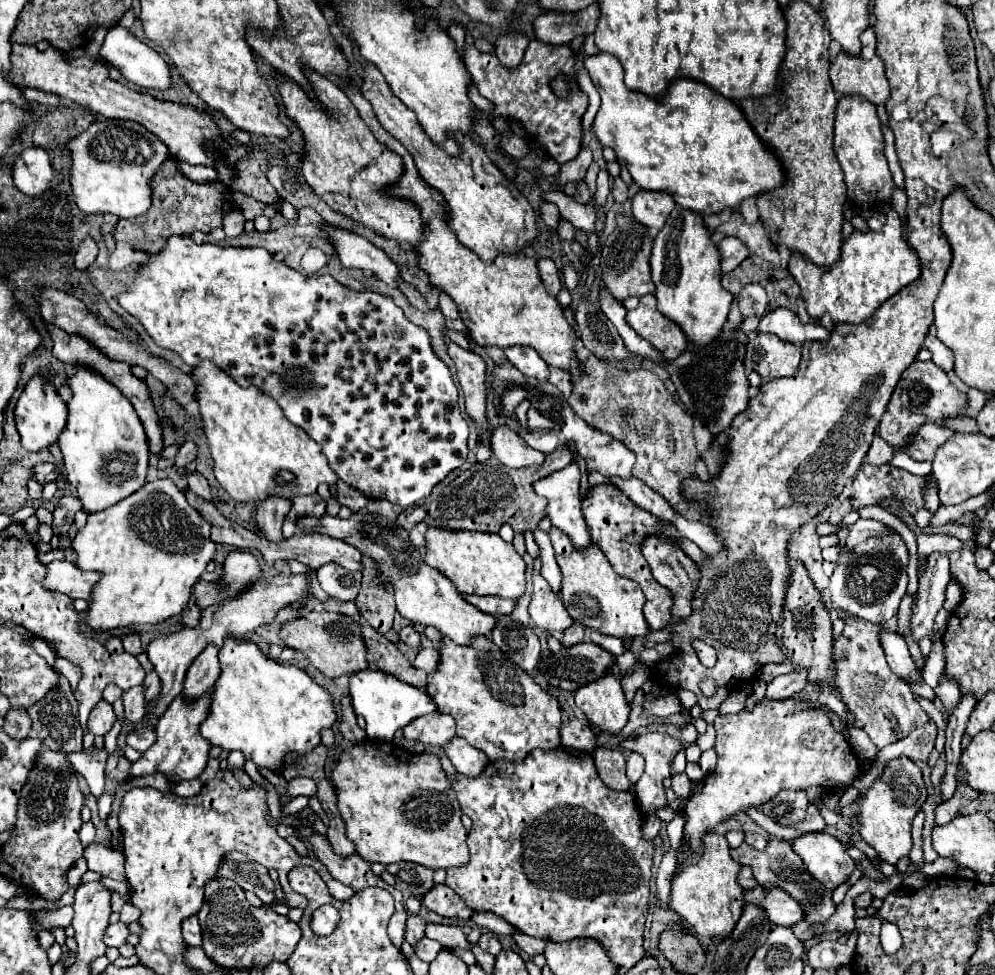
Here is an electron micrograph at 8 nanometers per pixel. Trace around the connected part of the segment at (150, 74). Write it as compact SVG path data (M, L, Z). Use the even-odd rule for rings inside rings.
M116 26L116 28L108 30L98 56L102 60L106 60L108 64L114 64L122 72L122 76L126 80L130 80L130 82L134 82L134 84L138 84L142 88L148 88L148 90L168 90L170 88L170 64L154 48L140 42L124 26Z

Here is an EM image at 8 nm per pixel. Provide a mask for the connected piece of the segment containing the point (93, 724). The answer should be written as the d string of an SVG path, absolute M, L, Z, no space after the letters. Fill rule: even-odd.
M100 700L94 710L90 712L90 718L88 718L88 730L96 736L104 736L112 724L116 720L116 714L112 710L112 704L108 704L106 700Z

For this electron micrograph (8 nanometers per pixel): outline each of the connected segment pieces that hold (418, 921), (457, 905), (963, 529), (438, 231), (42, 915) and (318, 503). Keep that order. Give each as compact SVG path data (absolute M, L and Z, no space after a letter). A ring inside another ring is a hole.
M408 916L408 922L406 922L406 942L410 946L418 944L426 934L424 934L424 928L426 928L426 922L420 918L420 916Z
M438 884L432 888L432 892L428 892L422 898L422 904L444 916L444 918L460 918L460 920L468 920L472 916L472 910L464 904L464 900L452 892L452 888L448 888L446 884Z
M965 513L962 516L962 519L958 522L949 522L941 527L932 528L932 527L925 527L923 531L926 534L947 534L951 536L955 536L959 540L965 541L969 538L973 538L974 540L977 537L977 532L974 532L969 527L970 518L973 517L973 513Z
M352 80L350 86L342 84L342 90L352 100L360 118L374 132L374 136L382 144L392 148L392 152L398 152L402 156L404 176L400 178L400 184L392 186L392 192L394 196L416 202L422 214L430 214L430 222L424 224L424 238L418 244L420 268L424 268L430 274L430 282L434 286L448 292L450 298L456 302L464 326L470 332L470 338L480 346L498 346L498 348L510 348L516 344L532 346L546 360L548 366L558 366L568 372L572 370L574 364L582 368L580 360L576 358L576 342L580 340L576 324L570 324L570 320L564 314L564 306L554 296L548 296L548 292L544 292L544 284L540 284L540 274L536 268L536 258L522 254L514 256L500 254L494 260L494 264L484 264L470 248L464 248L464 244L456 240L456 234L448 226L446 218L448 206L444 198L440 198L440 192L424 184L410 152L400 144L400 140L388 136L388 132L380 128L380 122L376 120L372 106L360 94L358 80Z
M64 906L60 910L40 910L40 912L36 912L36 920L42 922L42 926L48 930L52 926L66 928L72 922L72 906Z
M318 494L298 496L292 508L296 516L324 516L326 514L326 502Z

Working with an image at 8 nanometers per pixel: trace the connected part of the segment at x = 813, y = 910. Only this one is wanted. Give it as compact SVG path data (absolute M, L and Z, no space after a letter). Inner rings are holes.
M772 840L768 842L766 850L754 850L750 848L746 842L734 850L730 850L732 858L744 866L750 866L758 884L774 884L778 888L782 888L784 892L788 892L792 898L796 898L798 902L804 904L806 910L806 922L816 924L816 922L824 922L826 918L830 918L834 914L834 902L832 902L832 892L824 890L804 868L800 856L794 854L792 844L782 842L782 840Z

